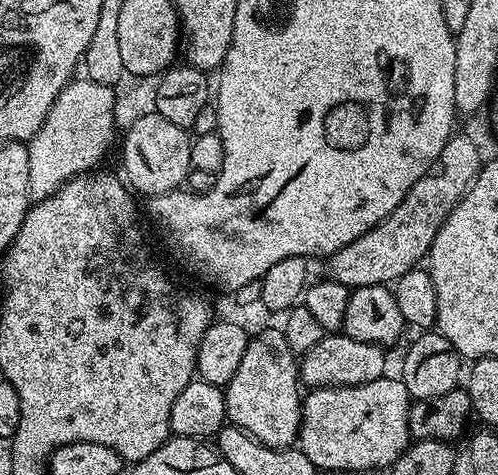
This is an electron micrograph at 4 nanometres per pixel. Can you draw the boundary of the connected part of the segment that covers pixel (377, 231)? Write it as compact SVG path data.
M462 133L452 134L445 149L441 149L441 157L437 157L425 177L421 177L421 181L417 181L417 185L405 193L401 205L397 205L397 209L393 209L385 221L369 229L369 233L357 237L357 241L345 245L345 249L330 256L330 278L352 289L391 285L405 273L420 266L431 252L433 237L437 237L451 210L458 205L461 197L471 188L471 182L479 175L480 166L473 141Z

